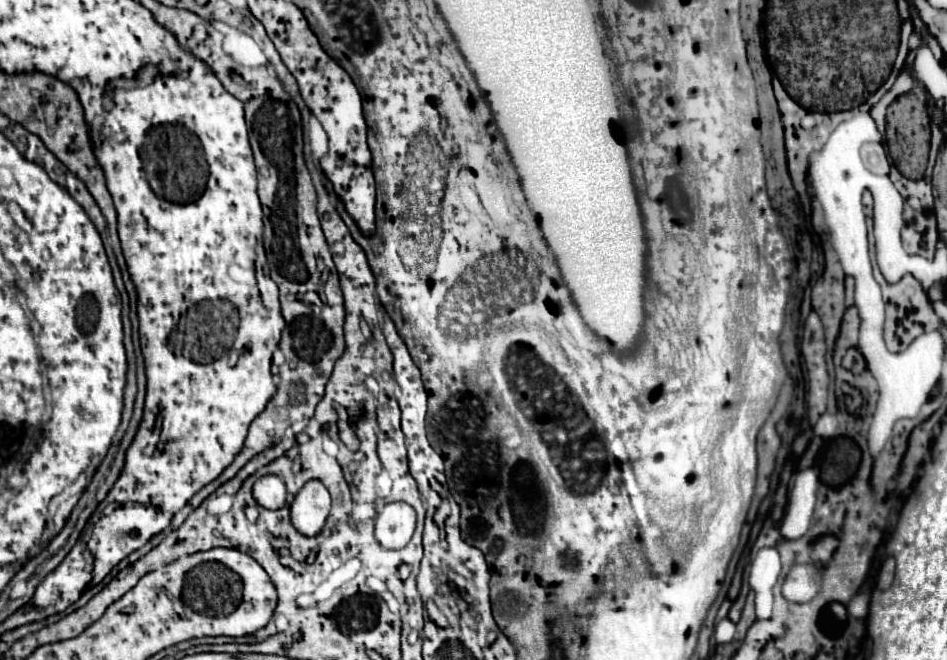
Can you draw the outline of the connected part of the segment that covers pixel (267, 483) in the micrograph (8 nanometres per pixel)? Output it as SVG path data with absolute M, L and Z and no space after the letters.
M267 474L261 476L255 484L253 484L253 498L269 510L277 510L285 506L285 484L279 476L275 474Z

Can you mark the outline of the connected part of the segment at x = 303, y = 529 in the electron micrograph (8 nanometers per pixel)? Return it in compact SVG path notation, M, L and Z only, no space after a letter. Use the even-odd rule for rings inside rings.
M319 480L307 482L289 506L289 518L293 528L303 536L317 536L329 516L331 496Z

